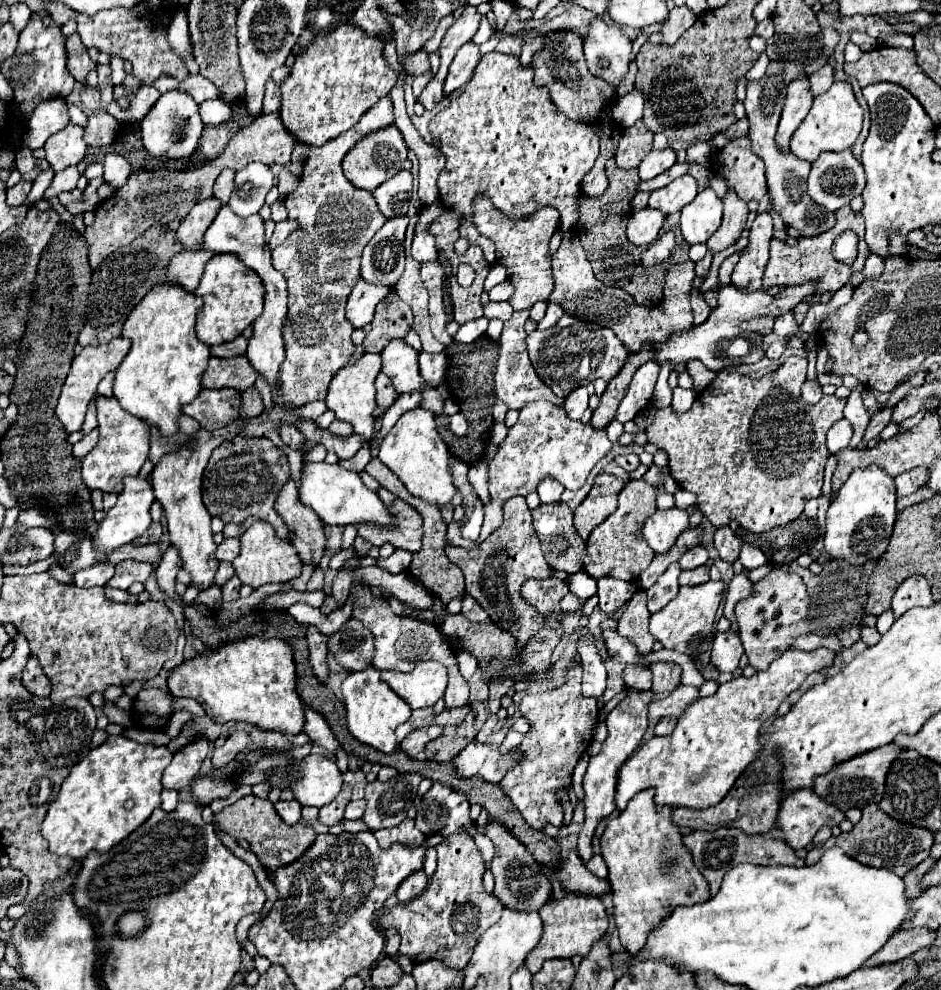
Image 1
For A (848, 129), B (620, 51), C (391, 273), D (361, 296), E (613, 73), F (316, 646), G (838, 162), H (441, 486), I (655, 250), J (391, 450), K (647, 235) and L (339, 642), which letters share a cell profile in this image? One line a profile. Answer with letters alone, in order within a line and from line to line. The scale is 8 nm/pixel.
A
B E
C
D
F
G
H J
I
K
L

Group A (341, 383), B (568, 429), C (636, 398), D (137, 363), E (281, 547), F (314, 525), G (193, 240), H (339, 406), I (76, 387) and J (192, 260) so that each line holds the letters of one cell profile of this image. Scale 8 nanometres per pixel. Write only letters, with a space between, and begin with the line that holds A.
A H
B
C
D
E
F
G
I
J

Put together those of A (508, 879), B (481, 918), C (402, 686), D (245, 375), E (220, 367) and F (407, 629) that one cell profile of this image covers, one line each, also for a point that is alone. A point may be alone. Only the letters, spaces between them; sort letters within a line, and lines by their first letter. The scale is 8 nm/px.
A
B
C
D E
F

